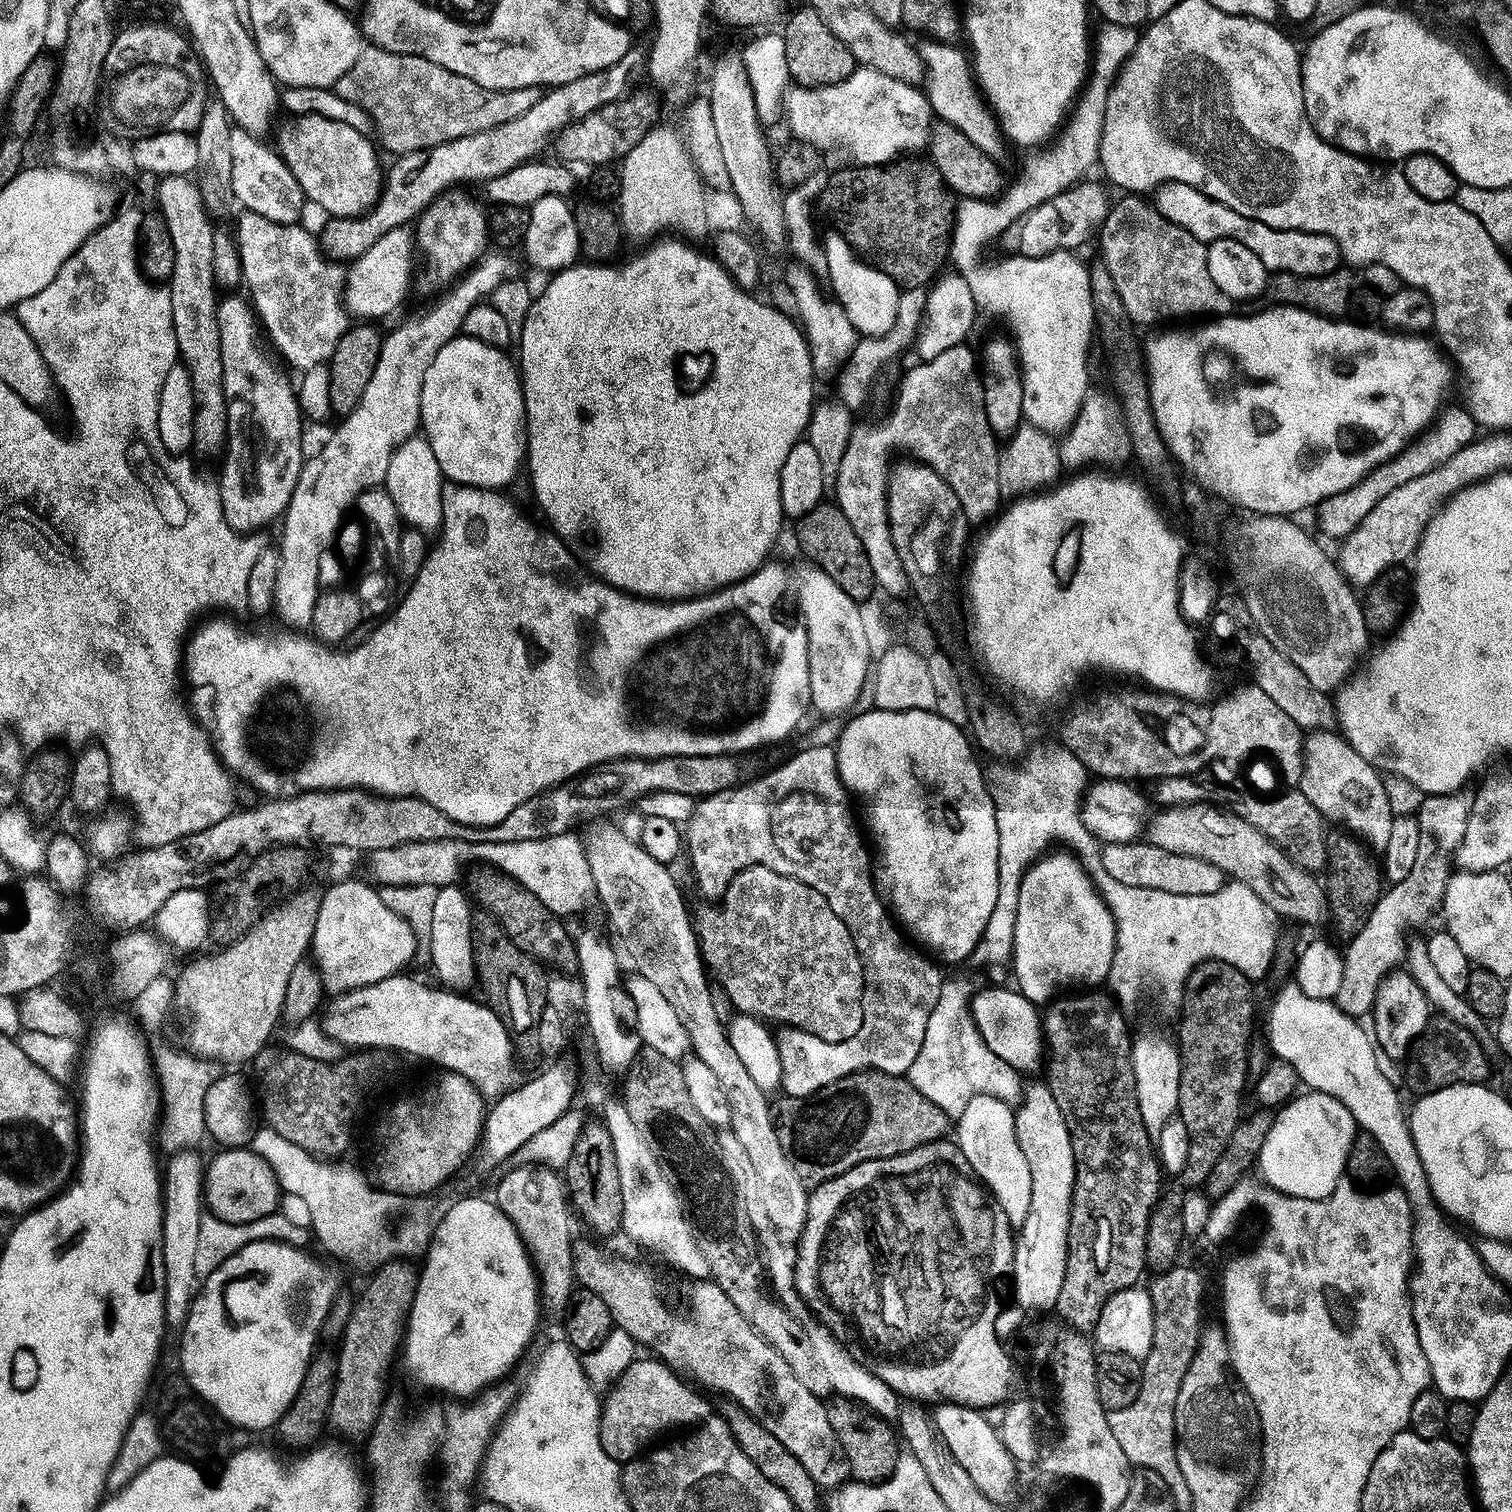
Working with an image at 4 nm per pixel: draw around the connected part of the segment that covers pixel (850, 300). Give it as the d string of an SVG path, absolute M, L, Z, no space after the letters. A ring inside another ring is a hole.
M829 232L828 237L823 237L822 245L828 267L826 280L832 283L831 295L842 306L842 310L846 310L846 318L850 318L861 337L886 334L894 325L901 289L885 272L861 260L839 232Z

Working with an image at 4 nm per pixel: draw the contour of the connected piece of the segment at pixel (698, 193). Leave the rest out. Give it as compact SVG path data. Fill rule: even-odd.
M652 126L640 142L628 151L621 159L618 170L620 190L616 194L618 206L617 213L623 233L634 240L651 241L658 235L667 233L666 230L676 230L679 235L692 242L700 242L709 236L716 236L722 232L741 231L746 224L742 204L732 192L713 192L706 187L699 170L694 163L691 153L685 146L679 131L674 131L668 126Z

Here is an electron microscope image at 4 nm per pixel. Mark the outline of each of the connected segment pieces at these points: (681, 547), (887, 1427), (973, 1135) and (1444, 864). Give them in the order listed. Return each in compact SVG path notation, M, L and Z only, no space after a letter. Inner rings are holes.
M660 238L660 239L657 239L657 240L656 240L656 241L655 241L655 242L652 242L652 243L649 243L649 244L648 244L648 245L647 245L647 247L645 247L645 248L648 248L648 247L649 247L649 248L648 248L648 249L646 249L646 250L645 250L645 252L640 252L640 253L638 253L638 254L637 254L637 256L636 256L636 257L634 257L634 258L633 258L633 260L628 260L628 261L626 261L626 262L625 262L625 264L620 264L620 265L616 265L616 262L577 262L577 263L575 263L575 264L573 264L573 265L572 265L572 267L570 267L570 268L564 268L564 269L562 269L562 271L561 271L561 272L558 272L558 273L555 273L555 275L553 275L553 276L552 276L552 277L551 277L551 279L549 279L549 280L552 280L552 281L550 281L550 282L549 282L549 284L548 284L548 285L546 285L546 286L545 286L545 288L544 288L544 293L542 293L542 294L541 294L541 296L540 296L540 293L539 293L539 295L537 295L537 296L536 296L536 297L535 297L535 299L533 299L533 301L532 301L532 308L531 308L531 310L530 310L530 311L529 311L529 312L528 312L528 313L527 313L527 314L526 314L526 322L525 322L525 323L524 323L524 329L523 329L523 330L521 330L521 331L520 331L520 334L519 334L519 337L518 337L518 344L519 344L519 343L520 343L520 360L519 360L519 356L518 356L518 371L519 371L519 373L520 373L520 382L521 382L521 384L523 384L523 386L524 386L524 418L525 418L525 421L526 421L526 439L527 439L527 442L528 442L528 451L527 451L527 453L526 453L526 472L527 472L527 468L528 468L528 476L529 476L529 478L530 478L530 479L532 479L532 492L533 492L533 494L534 494L534 495L536 495L536 500L537 500L537 502L538 502L538 503L540 503L540 508L541 508L541 510L542 510L542 511L544 511L544 512L545 512L545 514L546 514L546 515L548 515L548 520L549 520L549 522L550 522L550 523L552 523L552 524L549 524L549 525L550 525L550 528L551 528L551 531L553 531L553 532L555 532L555 533L556 533L556 535L557 535L557 536L559 536L559 537L560 537L560 539L561 539L561 540L563 540L563 541L564 541L564 543L565 543L565 544L567 544L567 545L568 545L568 547L569 547L569 548L571 548L571 549L572 549L572 551L573 551L573 553L575 553L575 555L576 555L576 556L577 556L577 557L579 557L579 559L580 559L580 560L581 560L581 561L583 561L583 563L584 563L584 564L585 564L585 565L587 565L587 567L588 567L588 568L589 568L589 569L590 569L590 572L591 572L591 575L592 575L592 576L593 576L593 577L596 577L596 578L599 578L599 579L601 579L601 580L603 580L603 581L604 581L604 583L605 583L605 584L609 584L609 586L610 586L610 587L612 587L612 588L619 588L619 589L620 589L620 591L621 591L621 592L623 592L623 593L625 593L625 594L627 594L627 595L630 595L630 596L638 596L638 597L641 597L641 598L647 598L647 599L650 599L650 600L658 600L658 601L661 601L661 602L671 602L671 601L674 601L674 600L690 600L690 599L692 599L692 597L693 597L693 596L698 596L698 595L701 595L701 594L707 594L707 593L709 593L709 592L714 592L714 591L716 591L716 589L718 589L718 588L725 588L725 586L726 586L726 585L728 585L728 584L737 584L737 582L739 582L739 581L740 581L740 580L744 580L744 579L745 579L745 578L746 578L746 577L747 577L747 576L749 576L749 575L750 575L750 573L751 573L751 572L755 572L755 571L756 571L756 569L757 569L757 568L759 568L759 567L761 567L761 565L763 565L763 564L764 564L764 563L765 563L765 561L767 561L767 560L768 560L768 559L769 559L769 556L768 556L768 551L770 551L770 550L771 550L771 548L772 548L772 547L774 547L774 546L775 546L775 544L776 544L776 539L778 539L778 538L779 538L779 536L780 536L780 527L782 527L782 526L783 526L783 524L784 524L784 523L786 523L786 517L785 517L785 515L784 515L784 511L783 511L783 510L782 510L782 494L781 494L781 493L780 493L780 491L781 491L781 490L782 490L782 482L781 482L781 481L780 481L780 475L781 475L781 474L782 474L782 465L784 465L784 463L786 463L786 457L788 457L788 456L789 456L789 454L790 454L790 450L794 450L794 446L795 446L795 445L796 445L796 444L797 444L797 442L798 442L798 441L800 441L800 440L801 440L801 438L802 438L802 437L803 437L803 436L804 436L804 435L805 435L805 433L807 433L807 430L808 430L808 421L809 421L809 420L811 420L811 419L812 419L812 409L813 409L813 407L814 407L814 399L813 399L813 400L812 400L812 384L813 384L813 385L814 385L814 377L813 377L813 374L812 374L812 355L813 355L813 353L812 353L812 352L811 352L811 351L810 351L810 349L809 349L809 350L808 350L808 344L807 344L807 342L806 342L806 341L804 341L804 336L803 336L803 334L802 334L802 333L800 333L800 332L799 332L799 330L798 330L798 329L796 329L796 323L797 323L797 321L796 321L796 320L795 320L795 319L793 319L793 317L791 317L791 316L784 316L784 315L783 315L783 314L782 314L782 313L780 313L780 311L779 311L779 310L778 310L778 309L776 309L776 308L774 308L774 307L772 307L772 305L771 305L771 304L769 304L769 303L767 303L767 302L765 302L765 301L764 301L764 300L763 300L763 299L760 299L760 300L761 300L761 301L760 301L760 300L755 300L755 298L754 298L754 297L752 297L752 295L753 295L753 293L752 293L752 292L751 292L751 291L748 291L748 290L745 290L745 289L743 289L743 288L740 288L740 287L738 287L738 285L737 285L737 284L736 284L736 283L734 283L734 281L732 281L732 275L730 275L730 273L729 273L729 272L727 272L727 271L726 271L726 269L725 269L725 268L722 268L722 267L719 267L719 266L718 266L718 265L717 265L717 263L716 263L716 257L715 257L715 255L712 255L712 254L709 254L709 253L708 253L708 256L707 256L707 254L706 254L706 253L704 253L704 252L699 252L699 250L698 250L698 249L696 249L696 248L699 248L699 247L696 247L696 246L693 246L693 245L692 245L692 244L691 244L691 243L688 243L688 242L685 242L685 241L684 241L684 240L683 240L683 239L680 239L680 238L674 238L674 239L676 239L676 240L664 240L664 239L668 239L668 238Z
M836 1398L827 1405L830 1426L836 1431L836 1440L848 1459L848 1471L853 1481L861 1484L878 1484L896 1469L897 1433L889 1421L874 1413L856 1400Z
M975 1096L962 1110L958 1118L955 1139L962 1154L970 1162L984 1187L1002 1206L1006 1218L1018 1230L1026 1220L1030 1209L1031 1178L1026 1157L1015 1137L1015 1115L1013 1109L994 1096Z
M1460 792L1446 796L1425 795L1421 799L1420 810L1416 812L1419 838L1413 869L1406 878L1393 883L1390 892L1385 891L1377 897L1362 930L1347 941L1348 949L1343 949L1342 987L1334 1002L1346 1015L1364 1018L1371 1013L1376 1006L1378 986L1390 972L1397 971L1405 959L1406 930L1424 925L1441 909L1452 873L1450 861L1468 828L1471 797L1464 795Z

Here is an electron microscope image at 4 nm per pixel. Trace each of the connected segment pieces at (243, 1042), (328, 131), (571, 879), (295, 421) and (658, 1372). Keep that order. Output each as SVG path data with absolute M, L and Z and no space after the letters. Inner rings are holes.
M301 887L275 906L269 907L244 935L225 943L221 952L200 956L181 970L180 977L174 980L171 1015L180 1031L179 1041L189 1052L204 1060L238 1064L254 1060L257 1053L267 1047L268 1038L281 1017L290 972L312 946L314 922L318 918L322 892L321 889L308 887Z
M321 115L292 116L278 132L276 150L311 205L316 204L329 217L355 218L373 208L384 179L383 167L368 138L344 122Z
M565 834L526 842L502 842L496 838L493 841L484 840L481 844L460 839L410 842L373 852L369 859L372 861L368 864L372 871L371 879L380 886L425 884L439 889L455 885L469 866L487 866L513 876L519 884L526 886L526 890L530 890L530 894L537 896L551 912L561 918L568 918L571 912L578 911L587 902L588 892L590 896L592 875L588 869L588 853L579 835Z
M228 294L216 305L218 338L222 342L222 382L228 399L228 442L222 453L224 465L220 468L220 501L224 517L235 532L252 534L264 530L272 519L283 517L294 486L298 486L300 472L304 469L304 424L302 411L297 400L297 389L280 373L280 368L256 345L258 322L249 301L240 294Z
M646 1356L644 1360L635 1359L607 1391L601 1403L599 1441L602 1444L602 1450L605 1450L607 1456L614 1458L617 1463L625 1464L635 1459L641 1453L643 1449L641 1447L660 1432L672 1426L682 1424L690 1426L707 1419L712 1409L700 1396L702 1394L699 1391L694 1392L690 1387L692 1386L662 1360L652 1356Z

